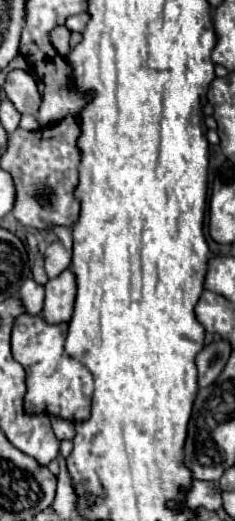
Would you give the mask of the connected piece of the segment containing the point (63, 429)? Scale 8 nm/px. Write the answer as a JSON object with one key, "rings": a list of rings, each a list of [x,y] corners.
{"rings":[[[51,418],[51,424],[53,424],[55,436],[57,436],[59,440],[73,440],[73,438],[75,438],[73,422],[67,422],[67,420],[61,420],[61,418]]]}

